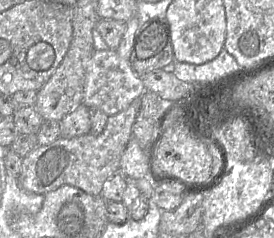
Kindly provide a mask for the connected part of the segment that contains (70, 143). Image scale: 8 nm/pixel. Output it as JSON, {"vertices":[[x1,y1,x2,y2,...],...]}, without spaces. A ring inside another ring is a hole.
{"vertices":[[138,97,125,110,109,116,104,130,98,135,59,137,51,144,37,146,22,159,21,172,17,177,20,186,32,193,46,194,69,185,93,197,100,196,104,182,119,172,120,160,132,137,140,106,141,98]]}

